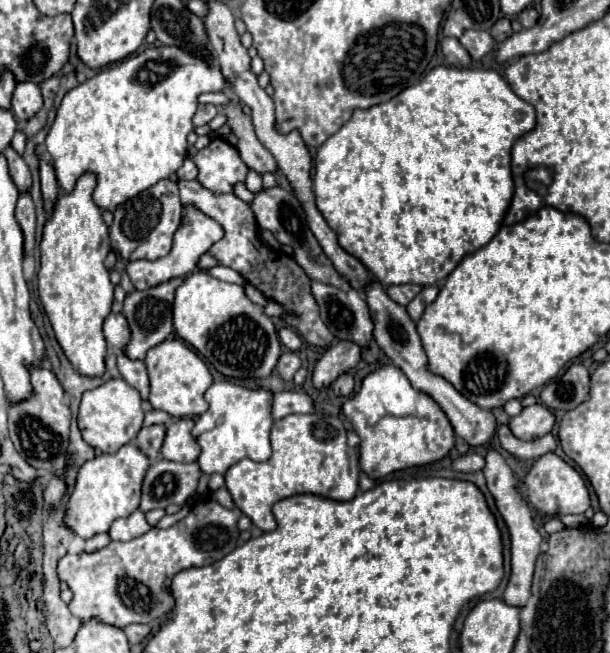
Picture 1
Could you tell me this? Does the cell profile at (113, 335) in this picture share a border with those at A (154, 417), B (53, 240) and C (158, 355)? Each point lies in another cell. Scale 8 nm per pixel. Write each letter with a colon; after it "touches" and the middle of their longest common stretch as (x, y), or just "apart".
A: apart
B: touches (103, 331)
C: apart

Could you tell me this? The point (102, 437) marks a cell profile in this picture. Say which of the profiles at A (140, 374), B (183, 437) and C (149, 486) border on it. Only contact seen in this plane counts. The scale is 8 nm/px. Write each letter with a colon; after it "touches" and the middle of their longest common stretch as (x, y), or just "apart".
A: touches (134, 388)
B: apart
C: apart

